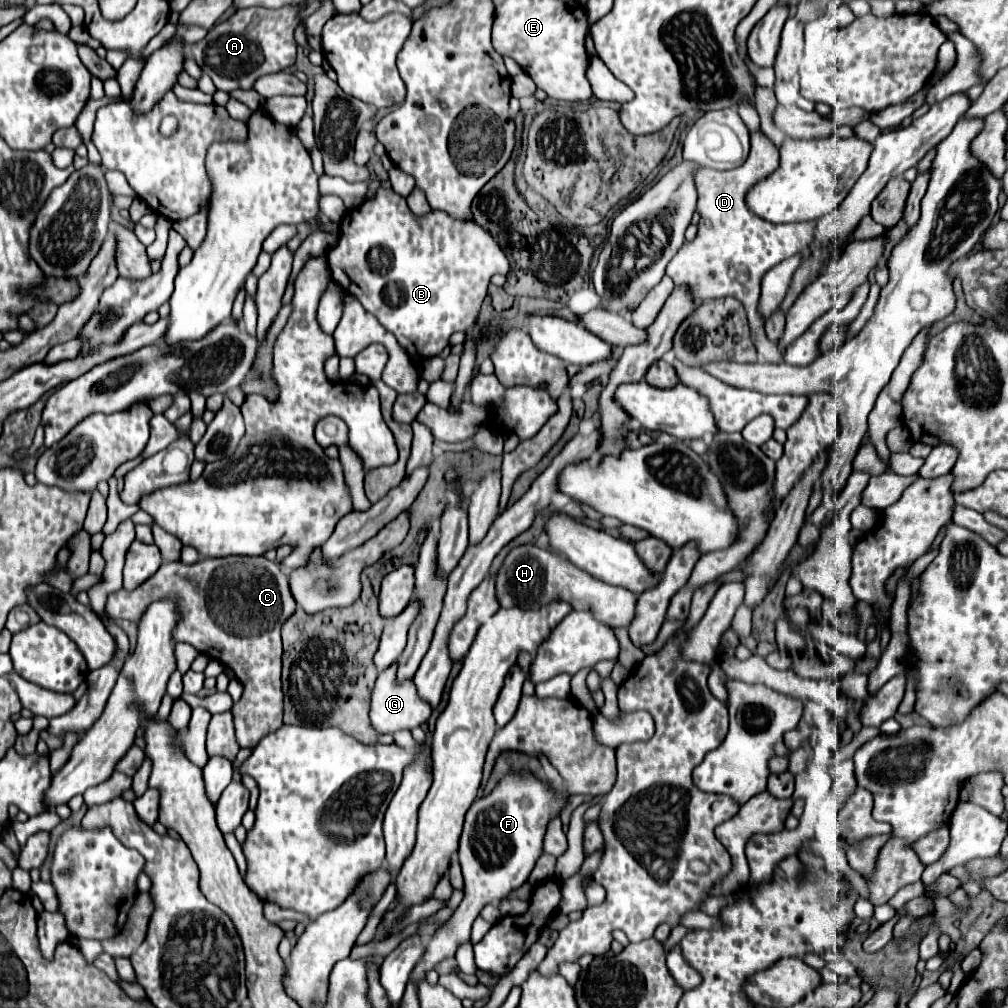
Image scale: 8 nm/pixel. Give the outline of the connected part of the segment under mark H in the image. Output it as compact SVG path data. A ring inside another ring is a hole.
M518 545L510 549L496 575L496 597L502 607L524 607L528 611L544 607L552 601L566 601L572 609L592 611L596 619L608 623L610 627L628 627L636 613L636 595L632 591L602 583L600 579L574 567L566 557L534 545Z

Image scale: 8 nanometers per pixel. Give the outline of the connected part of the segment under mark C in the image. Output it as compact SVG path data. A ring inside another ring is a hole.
M260 557L204 559L194 565L164 563L156 575L134 591L120 589L108 597L106 611L112 619L138 623L154 599L172 599L180 611L176 641L190 643L200 653L230 667L244 687L244 695L232 707L236 737L240 747L256 747L260 739L282 727L282 639L280 627L288 615L296 613L288 577L276 561Z

